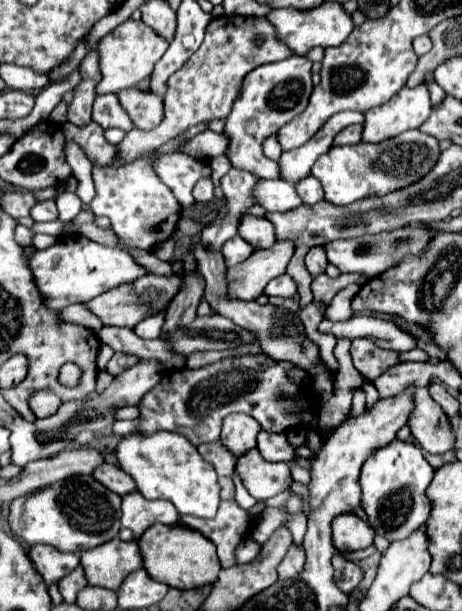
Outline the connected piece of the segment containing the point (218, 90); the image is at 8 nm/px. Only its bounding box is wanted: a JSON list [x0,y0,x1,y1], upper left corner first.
[118,16,292,164]

